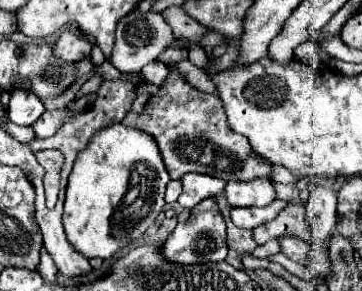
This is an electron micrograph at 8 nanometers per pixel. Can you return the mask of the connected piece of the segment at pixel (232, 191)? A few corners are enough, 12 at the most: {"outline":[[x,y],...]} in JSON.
{"outline":[[271,180],[227,182],[231,208],[275,200]]}

